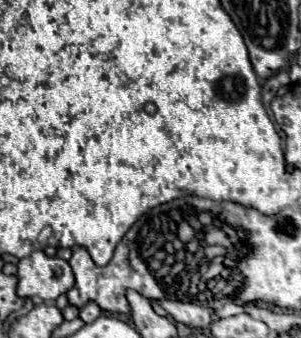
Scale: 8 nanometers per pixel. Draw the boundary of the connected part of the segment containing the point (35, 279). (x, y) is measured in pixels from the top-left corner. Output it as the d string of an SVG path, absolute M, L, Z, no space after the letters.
M33 251L29 257L23 257L17 269L19 297L39 297L43 301L51 301L75 285L69 263L59 257L47 257L43 251Z

